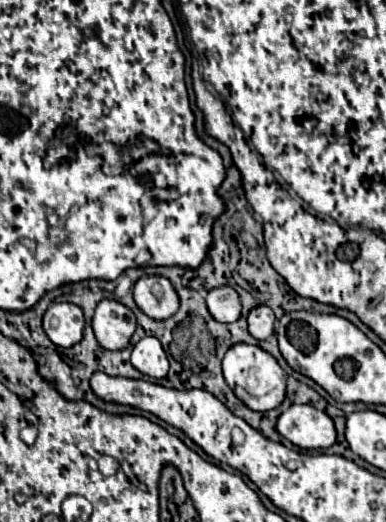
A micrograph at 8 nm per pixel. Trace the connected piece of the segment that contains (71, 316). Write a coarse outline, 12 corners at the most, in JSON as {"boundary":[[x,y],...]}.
{"boundary":[[52,303],[44,331],[52,343],[82,339],[84,315],[74,303]]}

